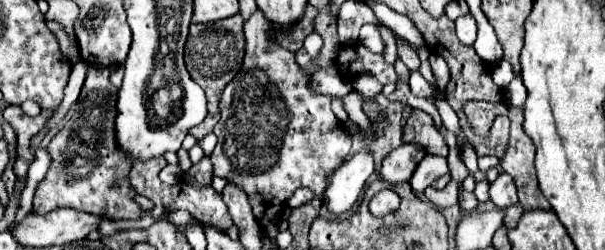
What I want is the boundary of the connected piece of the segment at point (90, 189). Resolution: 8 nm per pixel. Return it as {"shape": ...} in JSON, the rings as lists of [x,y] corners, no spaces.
{"shape":[[[87,67],[87,77],[75,103],[77,113],[63,125],[63,129],[59,129],[47,147],[53,163],[45,179],[37,185],[33,213],[45,215],[57,207],[67,207],[103,219],[139,219],[143,215],[143,207],[135,201],[137,191],[127,179],[131,163],[125,163],[125,159],[117,155],[117,147],[113,147],[115,101],[117,87],[109,81],[109,67]]]}

